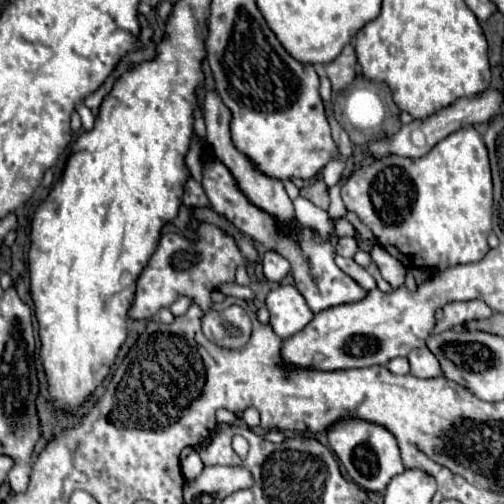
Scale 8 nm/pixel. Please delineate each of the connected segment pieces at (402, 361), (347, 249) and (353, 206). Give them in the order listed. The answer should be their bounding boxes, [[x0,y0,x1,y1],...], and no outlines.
[[387,357,409,375],[335,237,357,257],[341,127,493,269]]

